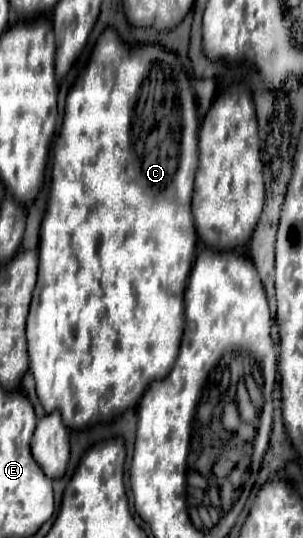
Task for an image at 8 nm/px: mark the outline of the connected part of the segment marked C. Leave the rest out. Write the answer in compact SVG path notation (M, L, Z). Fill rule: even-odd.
M105 29L97 41L91 61L85 73L77 79L67 95L65 119L59 133L59 145L55 145L53 173L51 173L51 191L49 205L41 225L41 243L39 243L39 279L37 295L39 301L33 301L29 321L27 321L27 343L29 343L29 371L35 379L37 397L47 413L59 411L63 423L73 431L85 431L87 425L99 423L107 417L119 415L129 407L135 407L145 393L145 387L157 379L165 379L173 369L173 363L179 353L181 335L185 329L185 283L195 261L197 233L191 219L191 191L193 179L197 173L197 105L189 85L189 77L177 59L177 55L165 51L159 45L141 45L129 49L113 29Z

